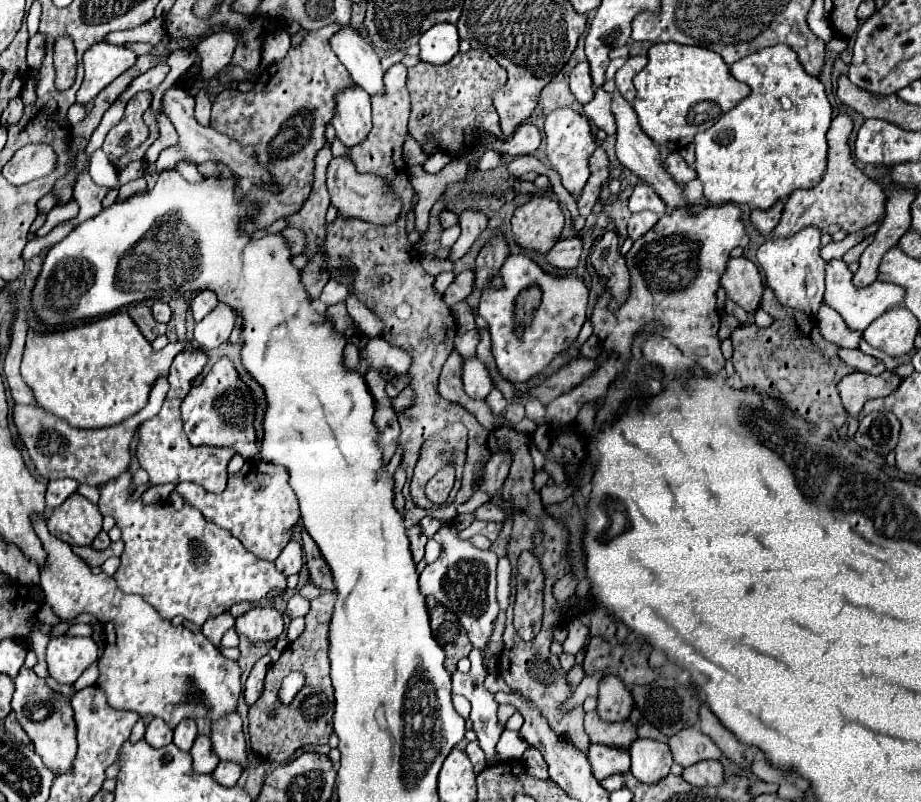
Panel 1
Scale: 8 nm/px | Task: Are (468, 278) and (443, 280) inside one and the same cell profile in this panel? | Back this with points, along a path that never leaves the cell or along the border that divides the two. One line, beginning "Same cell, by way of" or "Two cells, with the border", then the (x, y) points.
Two cells, with the border (443, 296), (443, 294), (446, 292), (446, 289), (448, 289), (448, 287), (454, 282), (455, 276)

